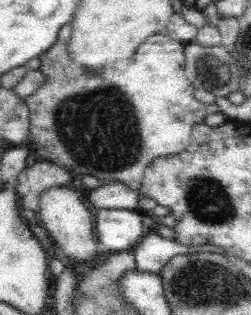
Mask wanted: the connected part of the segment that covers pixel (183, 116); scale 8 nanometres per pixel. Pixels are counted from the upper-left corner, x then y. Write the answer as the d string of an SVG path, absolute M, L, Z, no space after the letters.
M72 23L63 24L63 27L59 30L56 42L39 56L41 64L38 70L47 76L47 82L38 88L34 94L30 94L30 96L25 98L26 105L28 105L28 113L30 113L30 116L28 116L30 117L30 138L28 138L27 146L30 150L31 148L34 150L34 155L37 158L64 166L73 174L90 174L90 176L95 176L101 182L119 181L138 191L141 188L144 170L150 166L150 162L156 158L160 158L160 156L166 156L166 154L178 154L178 152L185 151L191 143L192 126L202 122L208 114L214 114L220 111L219 106L215 102L206 105L196 100L195 94L193 93L195 88L185 76L184 44L170 38L165 32L148 36L138 46L138 50L134 52L132 58L120 58L116 62L106 62L106 68L76 68L76 64L71 61L67 51L67 42L71 32Z

